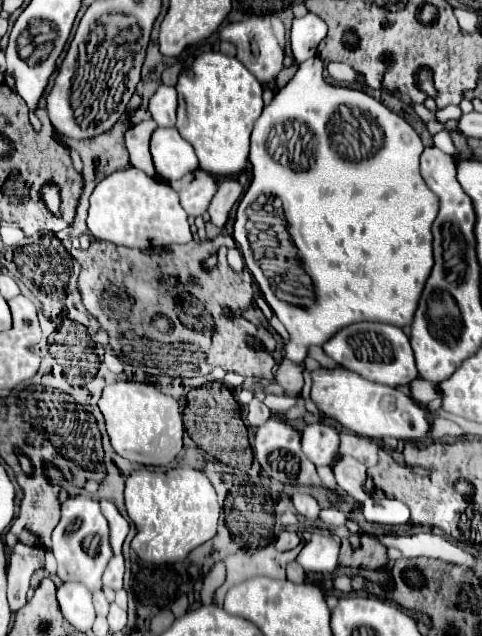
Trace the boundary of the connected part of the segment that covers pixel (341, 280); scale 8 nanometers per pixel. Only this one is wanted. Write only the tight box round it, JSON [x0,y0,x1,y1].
[234,56,440,360]

